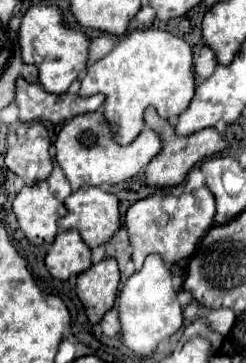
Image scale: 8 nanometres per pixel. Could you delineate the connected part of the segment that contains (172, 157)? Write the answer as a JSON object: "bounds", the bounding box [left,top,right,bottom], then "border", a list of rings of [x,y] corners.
{"bounds":[144,107,226,187],"border":[[[148,107],[148,109],[146,109],[144,121],[146,121],[146,125],[148,125],[150,129],[154,129],[156,133],[160,133],[160,137],[164,139],[164,149],[158,153],[156,159],[152,159],[152,161],[148,163],[148,169],[146,169],[146,173],[144,173],[144,177],[146,177],[146,181],[148,181],[150,185],[160,185],[160,187],[180,185],[180,183],[186,179],[188,171],[190,171],[196,163],[200,163],[202,159],[206,159],[206,157],[210,157],[210,155],[216,155],[216,153],[224,151],[224,147],[226,147],[226,137],[220,135],[214,127],[202,129],[202,131],[192,133],[192,135],[186,135],[186,137],[178,135],[178,133],[174,131],[174,127],[156,113],[154,107]]]}

